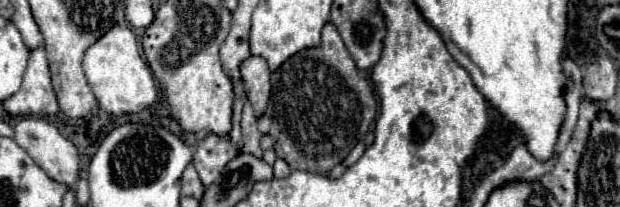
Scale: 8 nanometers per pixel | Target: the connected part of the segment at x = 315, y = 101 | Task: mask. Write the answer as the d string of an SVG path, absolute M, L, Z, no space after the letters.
M334 23L324 25L322 43L318 47L292 55L272 73L270 81L272 95L266 107L266 115L272 123L270 135L276 155L284 159L290 169L326 175L352 151L358 143L356 139L370 129L376 117L374 89L356 69Z

